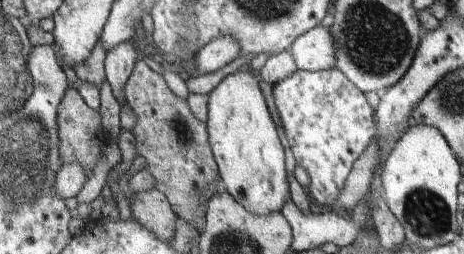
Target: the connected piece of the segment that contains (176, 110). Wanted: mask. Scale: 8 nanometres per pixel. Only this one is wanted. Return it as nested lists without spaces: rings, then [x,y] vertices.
[[[144,55],[139,57],[129,78],[129,103],[139,113],[139,121],[132,130],[136,137],[137,155],[145,157],[145,168],[155,176],[155,187],[169,198],[176,214],[195,224],[201,233],[206,224],[207,203],[215,193],[221,191],[220,169],[207,124],[197,121],[187,100],[181,101],[169,89],[167,81],[147,65]]]

